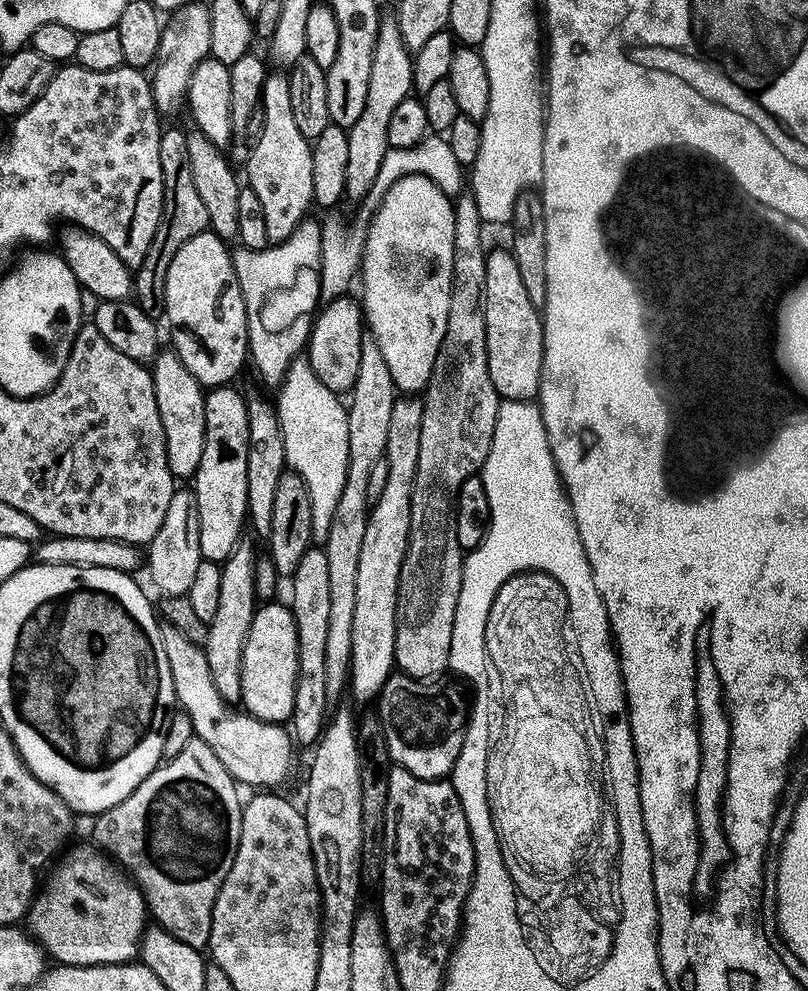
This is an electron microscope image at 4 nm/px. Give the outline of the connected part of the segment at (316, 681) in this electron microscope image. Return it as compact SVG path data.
M313 546L306 550L306 554L302 554L302 562L298 562L298 570L294 570L290 584L292 584L290 607L298 638L298 674L290 732L297 745L312 746L319 741L324 731L326 717L330 712L326 698L326 637L330 626L330 573L323 547Z

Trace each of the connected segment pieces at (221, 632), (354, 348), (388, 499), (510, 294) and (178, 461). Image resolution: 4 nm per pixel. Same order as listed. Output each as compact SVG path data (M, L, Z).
M248 538L240 539L236 548L222 561L218 611L208 624L206 642L202 645L206 662L210 662L212 684L225 702L239 701L242 694L242 650L246 646L246 634L258 607L253 569L257 561L257 555L252 554L252 544Z
M345 294L336 300L329 300L319 309L306 345L306 359L314 374L318 374L322 386L337 394L351 393L356 384L360 342L366 332L362 323L361 301L351 300L350 297Z
M412 394L401 395L394 402L394 410L390 410L390 427L388 437L386 437L386 450L384 451L384 461L386 462L386 471L390 475L386 477L386 486L382 489L382 494L371 505L366 522L366 535L362 538L362 550L358 557L358 591L356 601L354 602L354 642L352 643L352 657L348 667L350 677L350 696L360 704L368 704L379 697L382 686L387 682L388 677L393 675L396 659L394 658L394 642L396 641L396 603L398 602L398 582L400 581L400 571L402 562L408 553L408 535L410 534L410 506L412 505L412 491L414 490L414 478L418 470L418 446L422 446L422 410L424 409L423 399L417 398Z
M507 247L491 249L488 252L488 261L486 262L486 290L484 291L484 313L486 314L486 354L488 355L488 365L490 366L490 382L494 382L494 390L500 395L501 401L531 401L540 390L540 375L542 374L542 362L544 361L544 321L541 313L534 306L534 302L526 294L526 285L522 282L522 273L518 270L518 262L514 260L511 251Z
M161 351L151 365L150 371L152 381L156 383L154 394L158 398L158 414L162 418L162 430L166 434L166 458L170 462L173 476L177 481L184 482L187 476L188 479L195 477L198 466L202 462L202 446L206 442L206 406L204 405L206 392L194 378L194 374L190 374L190 370L186 370L186 366L182 366L175 351Z

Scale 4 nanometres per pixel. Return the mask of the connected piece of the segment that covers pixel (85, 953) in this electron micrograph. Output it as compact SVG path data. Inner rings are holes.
M70 848L59 857L60 865L47 873L42 887L33 896L26 917L27 931L60 966L135 961L140 935L146 927L144 895L101 849Z

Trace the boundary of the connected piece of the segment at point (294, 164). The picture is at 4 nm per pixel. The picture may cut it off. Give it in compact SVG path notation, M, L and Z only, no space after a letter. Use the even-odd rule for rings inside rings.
M272 74L264 81L264 90L260 94L259 111L264 112L264 125L260 128L260 137L247 149L248 164L247 187L258 194L262 202L262 218L266 218L266 234L272 244L281 244L293 230L309 215L308 207L313 207L312 191L314 190L314 168L312 166L312 144L305 138L294 123L294 114L290 103L290 86L287 75Z

